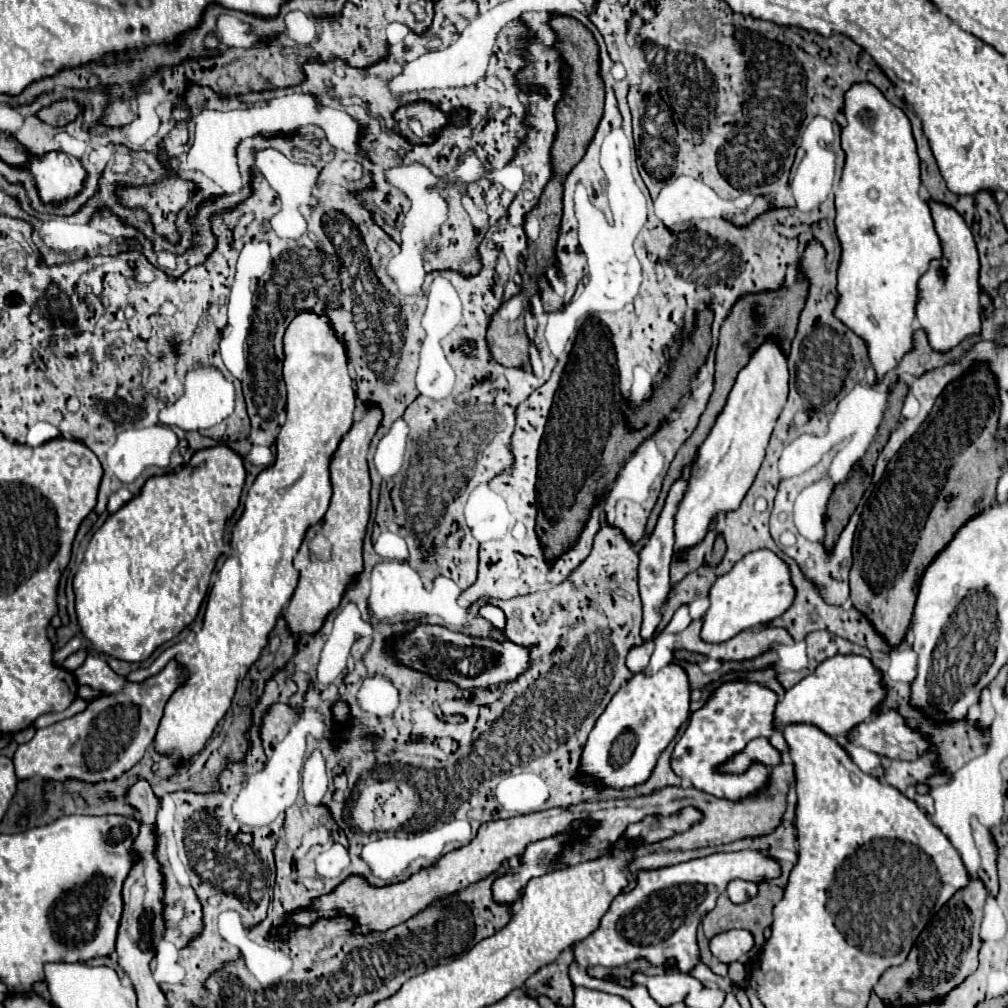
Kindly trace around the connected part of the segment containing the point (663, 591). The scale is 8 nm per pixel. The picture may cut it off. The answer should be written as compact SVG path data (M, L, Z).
M686 465L682 471L680 471L680 477L672 483L670 491L668 491L668 497L664 501L664 507L658 515L658 521L656 521L656 527L652 531L651 535L643 536L637 543L641 547L640 551L640 595L642 595L642 603L644 603L643 621L641 625L640 635L645 641L650 641L657 626L660 623L660 615L656 613L656 605L662 603L672 585L670 585L670 577L668 577L668 567L670 567L670 559L672 559L672 551L674 551L674 529L672 529L672 521L674 521L674 515L676 515L676 505L680 505L680 497L684 497L684 485L688 485L688 473L692 473L692 465Z

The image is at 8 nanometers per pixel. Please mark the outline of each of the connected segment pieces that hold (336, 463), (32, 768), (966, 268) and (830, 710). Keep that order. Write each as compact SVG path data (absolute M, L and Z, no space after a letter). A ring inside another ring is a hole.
M362 403L362 419L356 421L350 431L342 437L336 453L330 461L330 481L332 481L332 499L330 507L324 515L324 519L316 525L312 525L306 531L306 537L300 547L300 555L294 561L300 579L298 587L288 603L286 609L286 621L292 633L314 633L322 627L326 615L338 607L344 587L354 579L356 573L362 571L362 539L366 533L368 517L370 517L370 475L368 475L368 445L382 421L382 409L374 403ZM316 535L324 535L328 543L332 545L330 559L320 559L314 553L310 553L310 539Z
M88 655L74 675L78 683L104 691L106 697L90 701L84 713L50 727L36 729L34 739L20 745L14 755L18 779L40 775L42 779L64 781L68 777L76 777L96 783L102 779L120 777L142 759L146 747L156 737L156 729L168 699L188 681L188 671L172 659L158 675L148 677L144 683L128 683L124 677L116 675L100 655Z
M928 201L934 229L940 237L942 255L936 261L930 261L928 271L918 281L918 305L916 317L922 329L928 333L928 341L936 351L948 351L958 345L966 335L980 331L980 283L978 283L978 253L972 237L970 225L948 205L936 205Z
M836 655L820 663L814 673L804 677L784 699L776 705L776 727L782 729L788 723L812 723L832 737L846 735L854 725L868 721L880 703L886 699L886 685L882 683L882 671L864 655Z

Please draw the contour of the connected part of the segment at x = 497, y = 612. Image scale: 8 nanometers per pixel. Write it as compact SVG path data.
M484 603L484 605L480 607L478 615L484 617L494 631L504 633L504 629L506 629L506 615L504 615L504 611L502 611L500 607L496 607L496 605L492 605L492 603Z

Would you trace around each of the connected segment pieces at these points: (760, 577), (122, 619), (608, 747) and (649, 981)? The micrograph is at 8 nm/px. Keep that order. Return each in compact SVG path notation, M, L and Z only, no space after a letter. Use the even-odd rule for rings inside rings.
M758 549L744 555L726 575L710 589L710 607L704 613L702 639L708 643L722 643L740 633L742 629L770 623L780 617L794 601L796 587L790 579L790 567L770 549Z
M228 445L200 449L178 471L148 477L142 491L112 513L94 533L74 577L74 593L82 633L96 653L124 661L144 661L158 645L176 637L196 619L216 561L226 551L226 521L240 503L244 479L244 459L234 449Z
M668 663L654 675L646 675L646 671L634 673L634 677L618 689L604 713L596 719L582 753L582 771L612 787L644 783L650 777L658 755L674 739L688 717L690 681L680 665ZM626 731L630 731L634 737L620 737Z
M636 973L636 983L644 985L652 999L660 1007L668 1007L672 1003L680 1003L690 989L702 989L700 981L692 975L656 975L656 977L644 977L644 973Z

